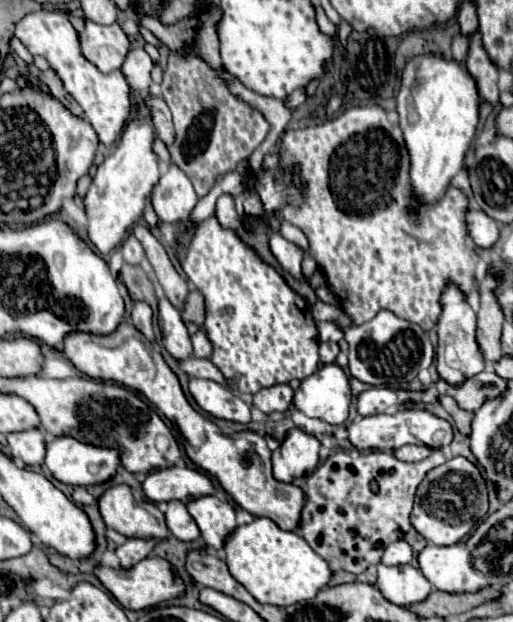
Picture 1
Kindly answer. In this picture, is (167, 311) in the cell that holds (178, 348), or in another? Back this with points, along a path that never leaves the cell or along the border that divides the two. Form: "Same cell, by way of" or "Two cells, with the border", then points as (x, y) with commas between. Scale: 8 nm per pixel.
Same cell, by way of (173, 345), (176, 329)

